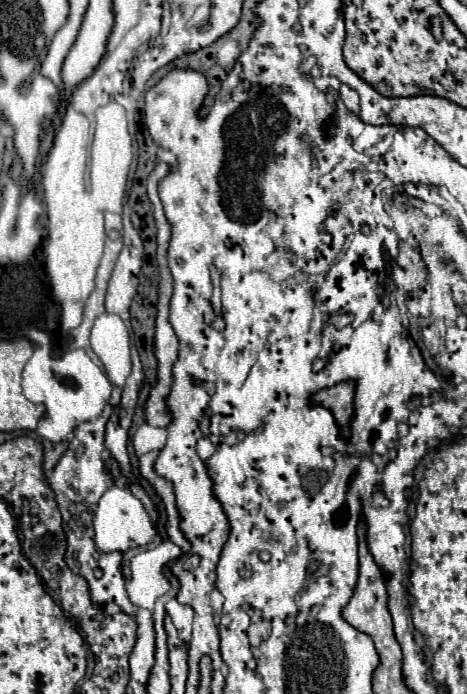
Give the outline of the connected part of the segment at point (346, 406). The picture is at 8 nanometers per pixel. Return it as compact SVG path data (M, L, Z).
M346 380L332 388L318 390L310 396L312 404L322 404L334 414L334 420L340 428L340 436L350 436L350 418L354 416L354 382Z

